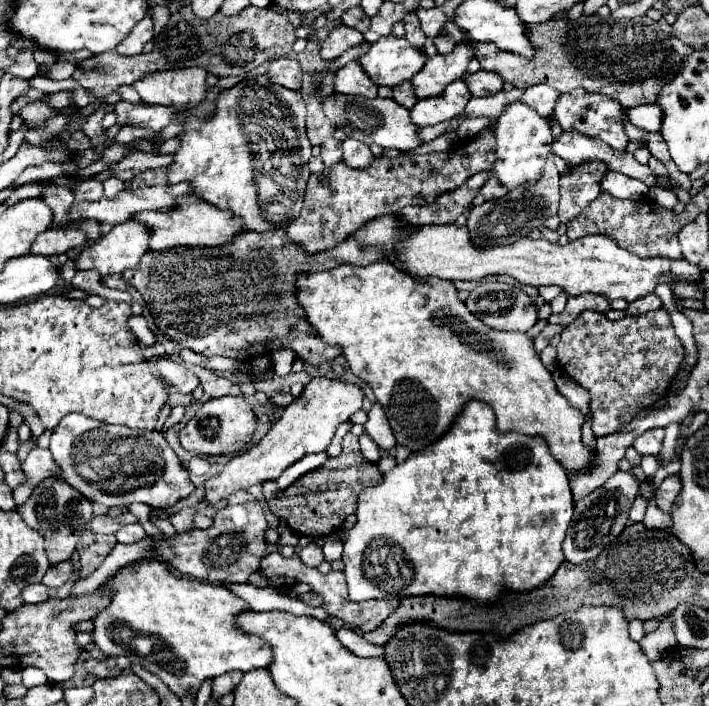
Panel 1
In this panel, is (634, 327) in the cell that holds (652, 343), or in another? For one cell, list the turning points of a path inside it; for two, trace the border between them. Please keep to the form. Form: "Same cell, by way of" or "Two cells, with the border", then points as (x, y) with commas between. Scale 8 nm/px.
Same cell, by way of (645, 344), (636, 336)

